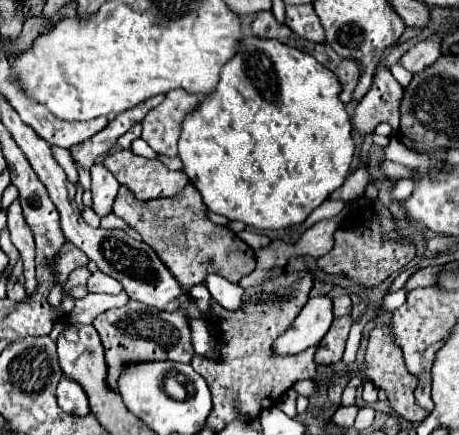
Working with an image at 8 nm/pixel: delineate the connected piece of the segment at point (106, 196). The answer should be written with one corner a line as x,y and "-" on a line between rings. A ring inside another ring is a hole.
93,164
91,166
91,192
93,192
93,210
97,216
107,216
113,212
113,202
119,192
119,182
103,164

